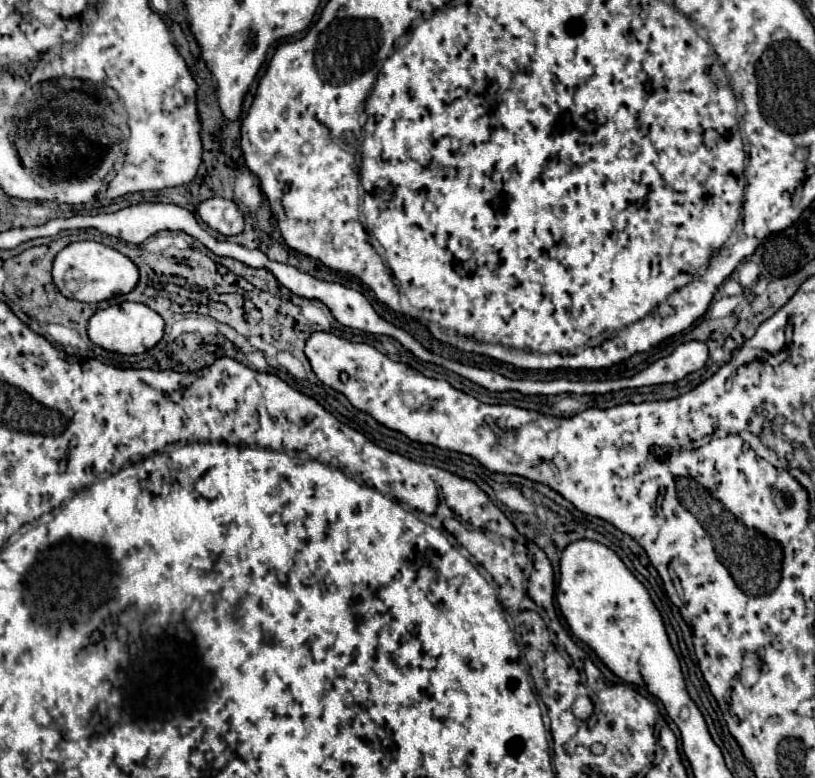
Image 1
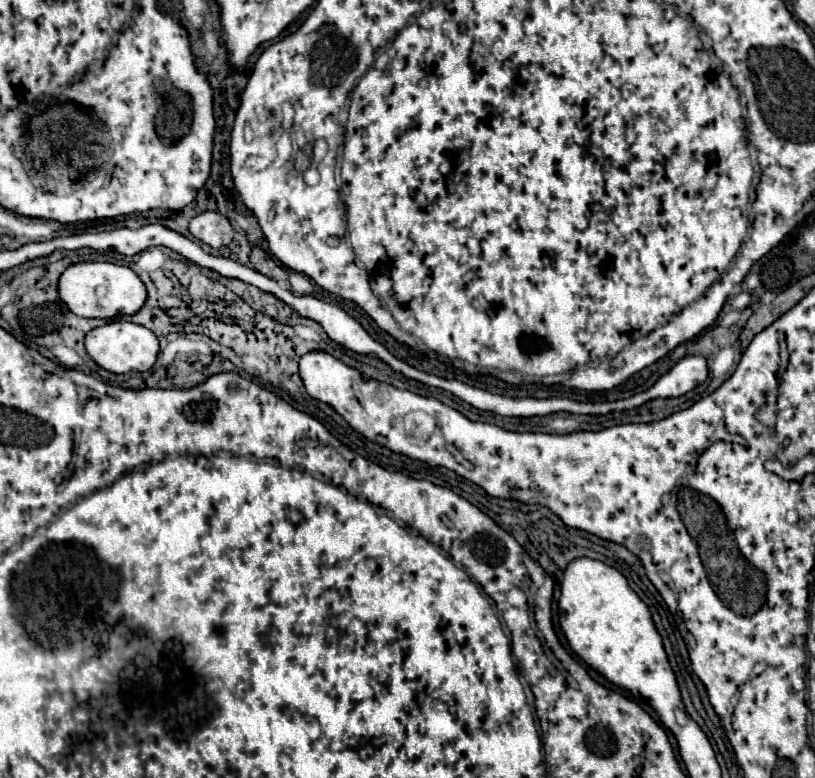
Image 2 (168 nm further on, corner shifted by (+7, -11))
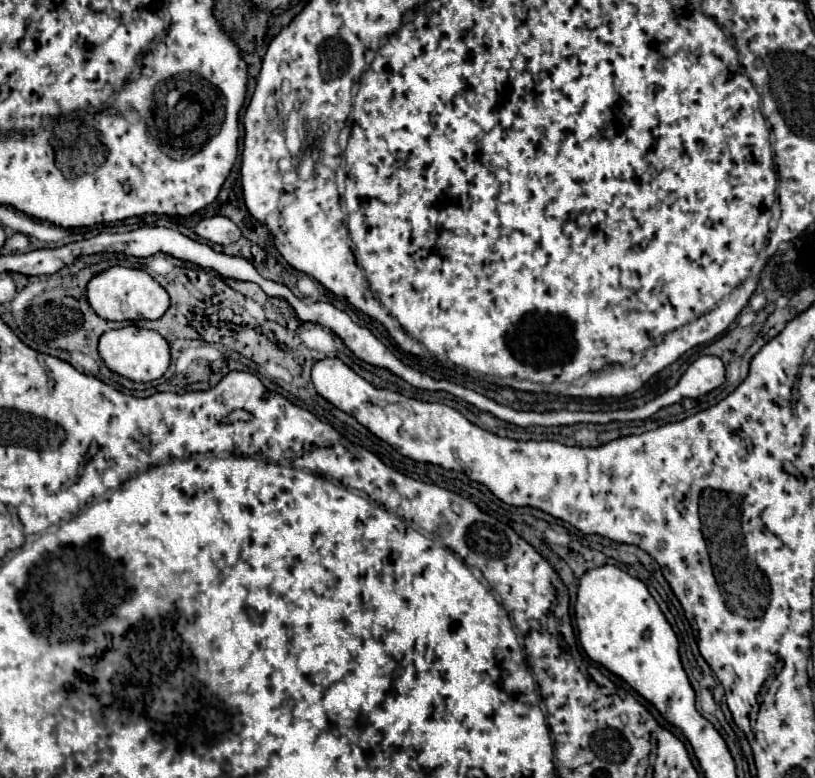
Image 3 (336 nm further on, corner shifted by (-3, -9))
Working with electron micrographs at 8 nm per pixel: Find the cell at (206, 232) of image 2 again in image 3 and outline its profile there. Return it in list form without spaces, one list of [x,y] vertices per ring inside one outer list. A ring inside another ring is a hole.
[[[212,216],[212,218],[204,218],[198,222],[198,226],[194,228],[194,232],[204,238],[210,240],[214,244],[234,244],[236,240],[240,240],[240,228],[228,220],[226,216]]]

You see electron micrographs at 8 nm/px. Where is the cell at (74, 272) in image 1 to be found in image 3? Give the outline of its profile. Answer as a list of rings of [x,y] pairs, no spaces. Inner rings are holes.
[[[114,266],[88,282],[88,302],[106,320],[158,320],[170,308],[168,292],[144,270]]]

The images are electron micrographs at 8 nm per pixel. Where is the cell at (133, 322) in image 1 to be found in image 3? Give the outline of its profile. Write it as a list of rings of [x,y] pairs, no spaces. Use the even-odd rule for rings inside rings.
[[[126,326],[120,330],[108,330],[100,338],[100,358],[102,362],[116,374],[134,380],[134,382],[150,382],[158,380],[170,366],[170,348],[168,342],[154,330],[144,330],[136,326]]]

